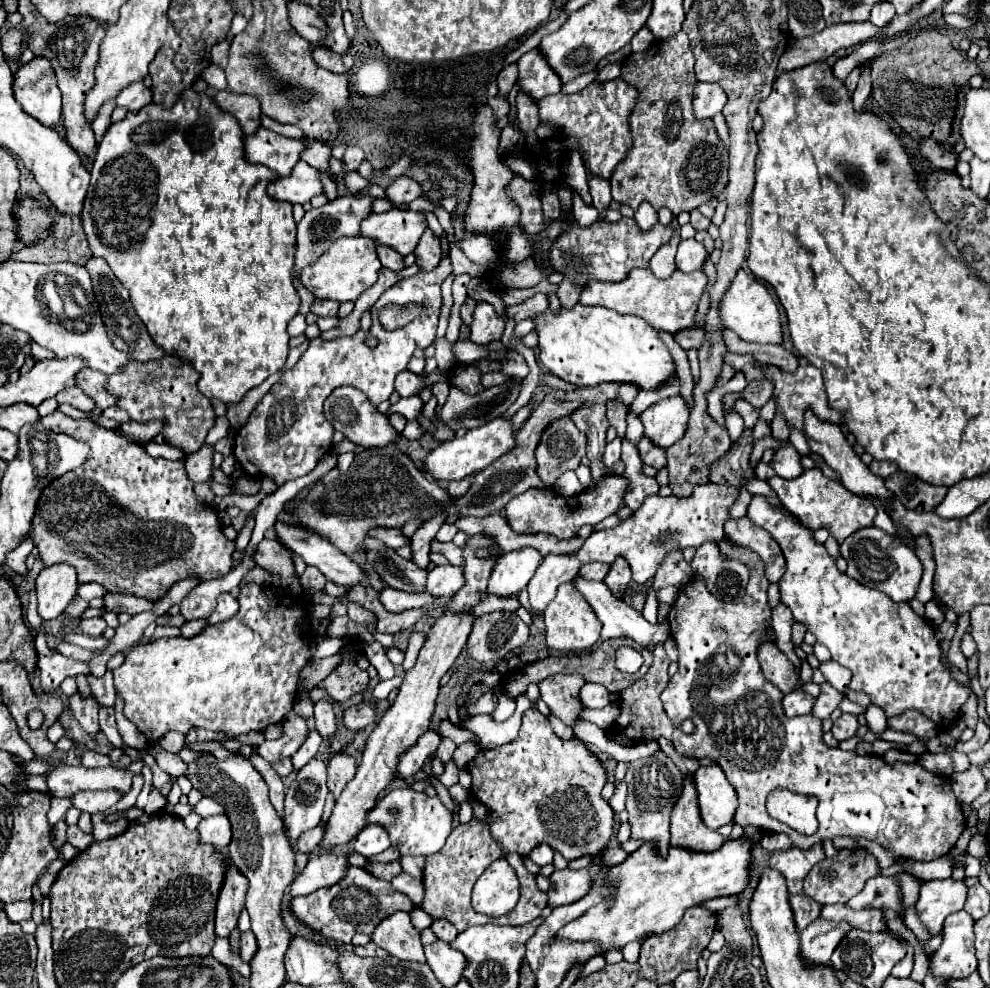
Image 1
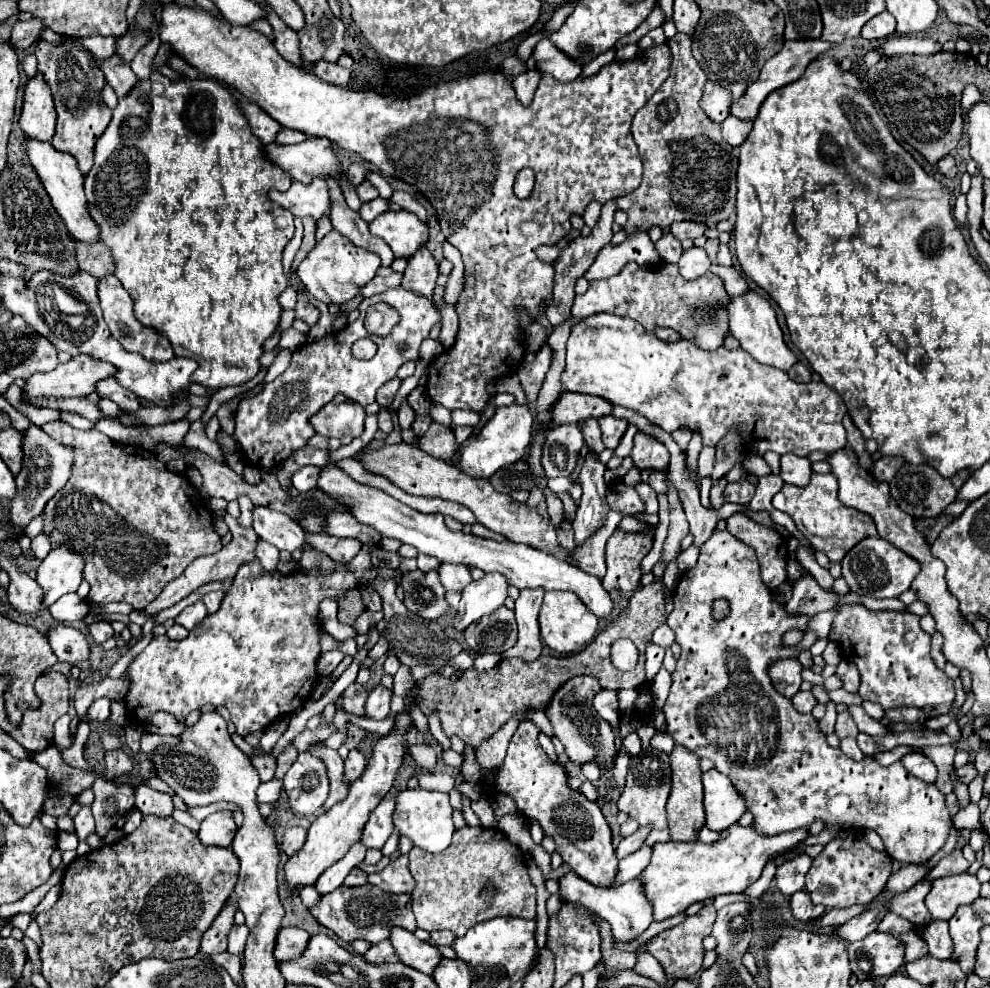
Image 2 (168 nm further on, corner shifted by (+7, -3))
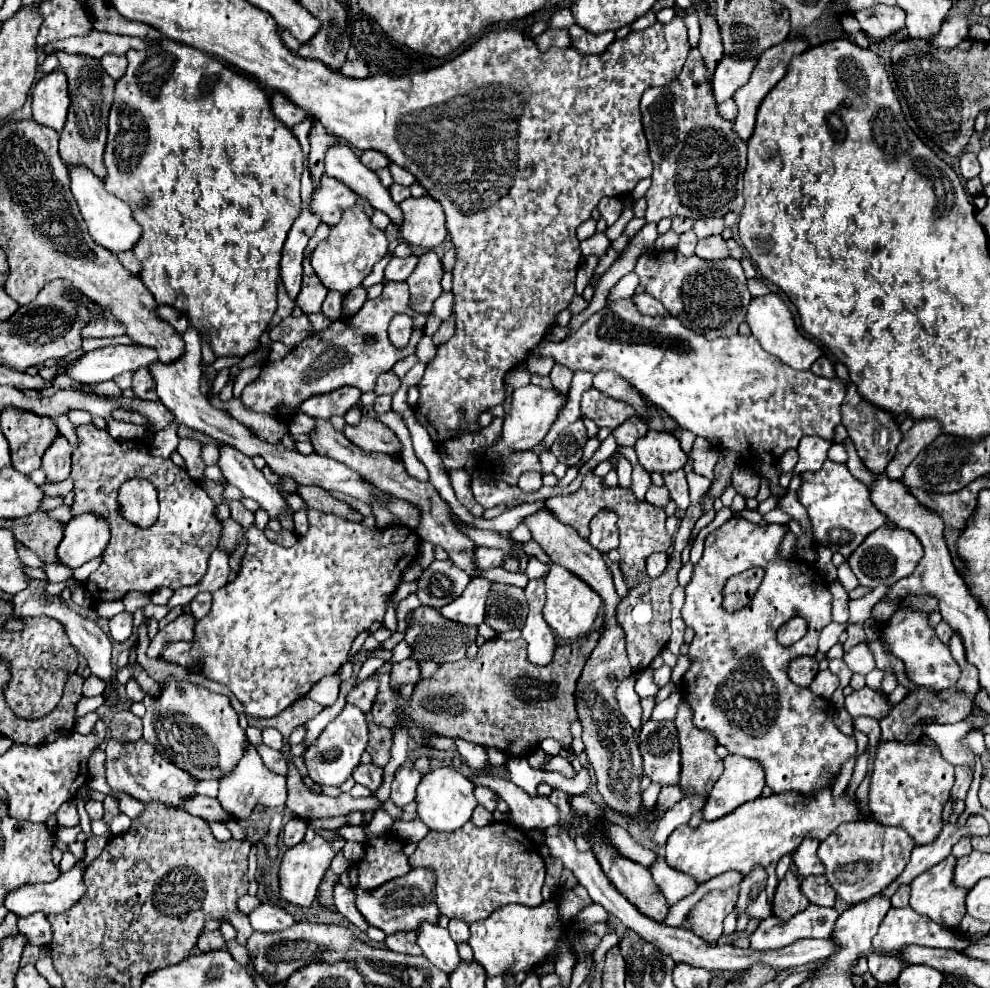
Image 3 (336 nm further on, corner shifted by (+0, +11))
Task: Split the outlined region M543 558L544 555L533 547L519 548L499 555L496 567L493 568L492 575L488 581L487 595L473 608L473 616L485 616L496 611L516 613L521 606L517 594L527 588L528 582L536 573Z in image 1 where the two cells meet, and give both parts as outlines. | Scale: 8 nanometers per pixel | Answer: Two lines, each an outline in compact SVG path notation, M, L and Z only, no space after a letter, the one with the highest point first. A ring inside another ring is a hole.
M524 547L499 555L488 581L487 593L517 595L527 588L544 555L533 547Z
M487 593L477 606L472 610L474 617L485 616L491 612L514 612L520 608L520 600L517 595L500 596L492 593Z

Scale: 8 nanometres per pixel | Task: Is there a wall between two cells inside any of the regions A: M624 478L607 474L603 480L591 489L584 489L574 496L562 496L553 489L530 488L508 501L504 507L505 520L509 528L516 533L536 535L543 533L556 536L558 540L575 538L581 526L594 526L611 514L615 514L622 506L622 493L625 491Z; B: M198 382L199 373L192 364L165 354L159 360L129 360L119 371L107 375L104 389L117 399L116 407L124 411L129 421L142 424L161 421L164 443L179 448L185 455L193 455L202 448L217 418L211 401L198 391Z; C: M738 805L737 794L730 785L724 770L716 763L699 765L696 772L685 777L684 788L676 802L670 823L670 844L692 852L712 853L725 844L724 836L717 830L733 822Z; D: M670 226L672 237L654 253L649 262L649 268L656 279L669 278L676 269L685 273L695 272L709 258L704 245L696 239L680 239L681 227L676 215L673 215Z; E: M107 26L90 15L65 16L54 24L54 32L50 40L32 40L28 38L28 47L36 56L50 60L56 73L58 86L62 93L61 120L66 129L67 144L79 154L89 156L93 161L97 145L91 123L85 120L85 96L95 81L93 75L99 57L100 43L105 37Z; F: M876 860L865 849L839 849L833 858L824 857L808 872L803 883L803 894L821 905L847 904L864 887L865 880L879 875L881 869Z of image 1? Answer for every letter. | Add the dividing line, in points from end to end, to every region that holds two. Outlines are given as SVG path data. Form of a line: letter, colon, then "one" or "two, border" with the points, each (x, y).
A: one
B: one
C: two, border (692, 775), (692, 786), (696, 792), (696, 803), (701, 821), (708, 828), (716, 831)
D: two, border (681, 240), (676, 246), (674, 256), (674, 263), (677, 268)
E: one
F: one

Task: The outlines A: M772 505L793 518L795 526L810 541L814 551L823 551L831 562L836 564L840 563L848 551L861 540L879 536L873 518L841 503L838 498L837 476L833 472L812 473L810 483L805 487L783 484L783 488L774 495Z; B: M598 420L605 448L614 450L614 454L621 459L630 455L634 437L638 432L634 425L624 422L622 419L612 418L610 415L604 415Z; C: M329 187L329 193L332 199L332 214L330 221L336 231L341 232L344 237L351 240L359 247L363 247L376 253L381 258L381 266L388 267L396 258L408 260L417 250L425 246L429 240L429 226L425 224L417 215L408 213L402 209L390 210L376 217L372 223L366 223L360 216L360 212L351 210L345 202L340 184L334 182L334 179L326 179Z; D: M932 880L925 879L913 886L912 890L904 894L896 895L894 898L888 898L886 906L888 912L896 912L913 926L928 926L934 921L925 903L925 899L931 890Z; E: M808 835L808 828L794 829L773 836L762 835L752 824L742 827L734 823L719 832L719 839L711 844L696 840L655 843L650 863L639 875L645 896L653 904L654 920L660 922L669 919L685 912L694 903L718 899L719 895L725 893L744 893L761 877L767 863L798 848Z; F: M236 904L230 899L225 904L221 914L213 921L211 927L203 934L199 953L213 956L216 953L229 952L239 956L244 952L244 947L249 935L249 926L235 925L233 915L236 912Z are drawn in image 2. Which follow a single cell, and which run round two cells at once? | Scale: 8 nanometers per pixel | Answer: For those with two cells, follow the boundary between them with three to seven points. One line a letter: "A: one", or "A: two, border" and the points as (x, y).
A: one
B: two, border (629, 424), (621, 437), (614, 449)
C: two, border (368, 223), (370, 231), (379, 237), (396, 257)
D: one
E: one
F: two, border (233, 923), (228, 931), (227, 951)

